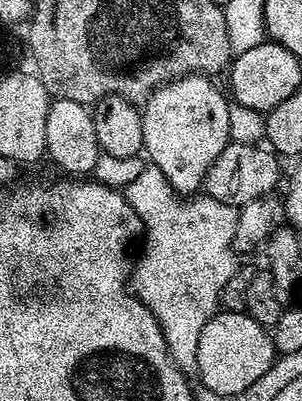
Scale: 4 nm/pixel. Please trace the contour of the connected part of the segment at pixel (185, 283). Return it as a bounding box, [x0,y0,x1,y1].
[125,167,239,371]

